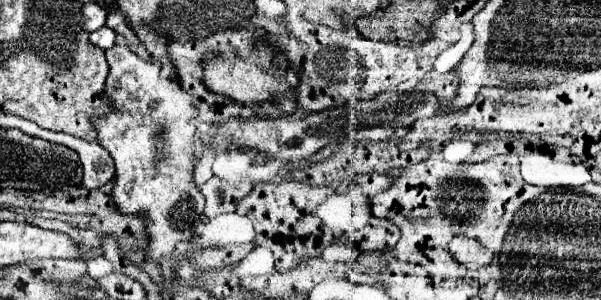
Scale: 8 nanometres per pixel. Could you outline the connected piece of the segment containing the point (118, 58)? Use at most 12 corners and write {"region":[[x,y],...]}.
{"region":[[106,51],[92,119],[116,165],[112,197],[144,213],[148,257],[194,235],[192,95],[160,61]]}

